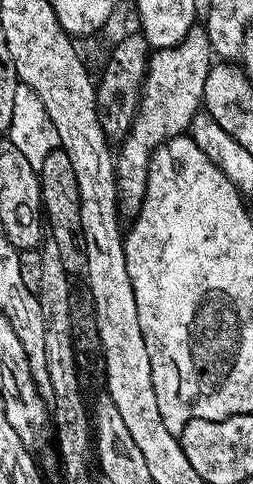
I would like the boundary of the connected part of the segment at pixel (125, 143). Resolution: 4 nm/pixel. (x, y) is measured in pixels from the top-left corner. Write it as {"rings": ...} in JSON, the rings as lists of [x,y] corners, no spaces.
{"rings":[[[196,27],[172,49],[157,49],[147,60],[147,74],[143,80],[143,93],[139,96],[139,110],[135,122],[121,142],[123,158],[115,162],[115,179],[119,186],[119,201],[124,206],[138,207],[147,190],[147,168],[151,154],[169,139],[184,136],[190,130],[191,120],[201,112],[205,79],[213,64],[211,43],[207,30]]]}

